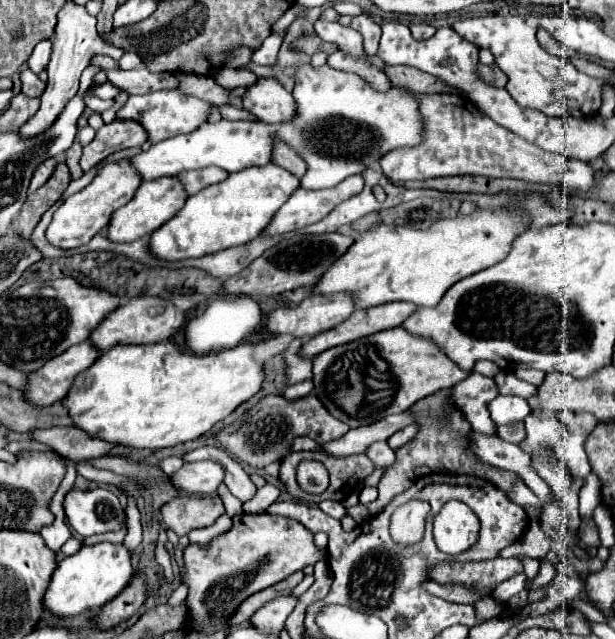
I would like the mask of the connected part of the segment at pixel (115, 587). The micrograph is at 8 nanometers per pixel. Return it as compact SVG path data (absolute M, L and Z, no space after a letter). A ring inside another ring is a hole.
M97 543L83 545L75 555L65 557L53 573L45 593L45 607L53 615L73 617L87 609L97 609L115 599L133 577L131 551L123 543Z

